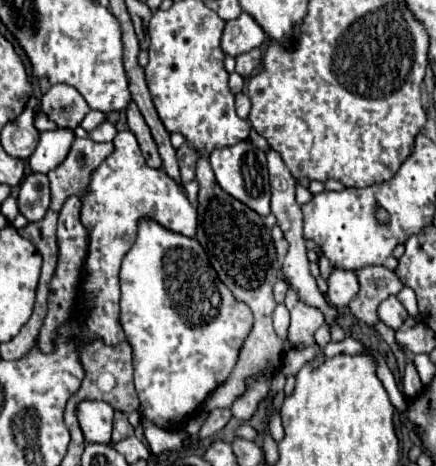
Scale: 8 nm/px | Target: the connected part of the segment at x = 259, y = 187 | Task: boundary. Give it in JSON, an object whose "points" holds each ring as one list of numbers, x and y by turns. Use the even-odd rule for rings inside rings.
{"points":[[243,140,243,142,237,142,235,146,213,150,209,156,209,162,213,166,217,182,227,194,241,200,245,206,255,210,259,216,267,216,271,212,269,208,271,184,269,184,269,172,267,172,267,156,263,150,253,146,249,140]]}

